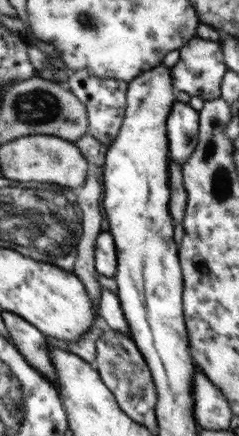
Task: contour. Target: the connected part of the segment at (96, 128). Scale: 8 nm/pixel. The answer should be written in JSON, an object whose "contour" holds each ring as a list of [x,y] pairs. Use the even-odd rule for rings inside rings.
{"contour":[[[75,70],[68,78],[67,88],[85,105],[88,114],[86,139],[111,145],[124,122],[128,82],[113,78],[99,78],[86,70]]]}

